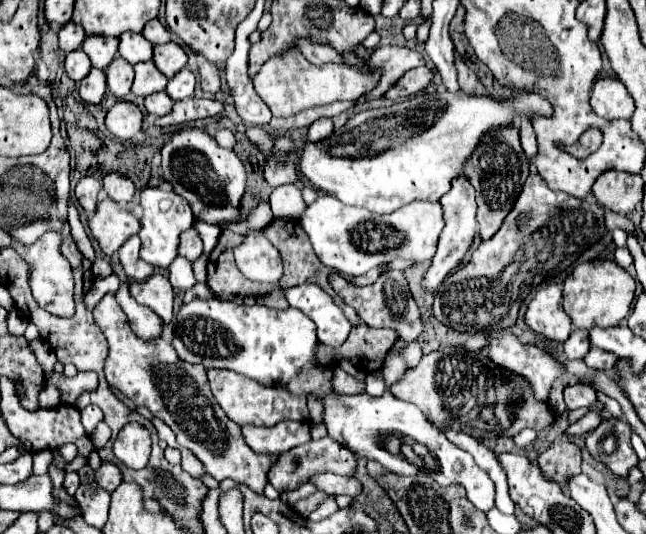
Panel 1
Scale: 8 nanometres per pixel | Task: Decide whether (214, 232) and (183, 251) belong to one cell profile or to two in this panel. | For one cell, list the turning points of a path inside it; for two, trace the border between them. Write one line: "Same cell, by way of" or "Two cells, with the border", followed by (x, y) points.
Two cells, with the border (193, 228), (197, 231), (197, 233), (199, 233), (199, 237), (203, 241), (203, 254)

